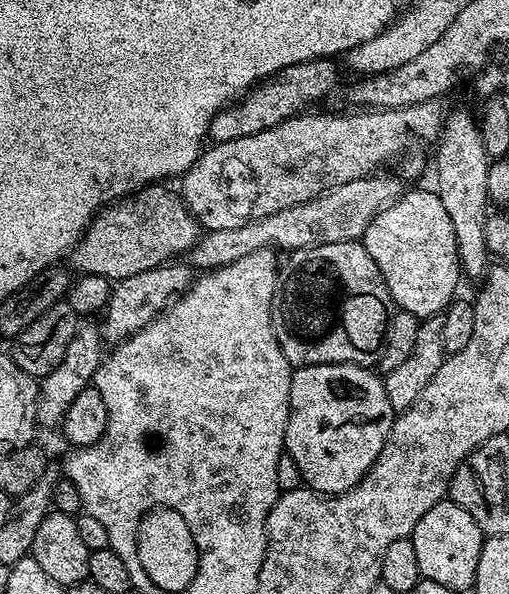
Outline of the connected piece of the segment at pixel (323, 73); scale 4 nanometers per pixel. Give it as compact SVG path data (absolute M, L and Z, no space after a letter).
M332 58L308 60L305 64L286 66L281 72L275 72L255 88L249 88L239 102L233 102L216 112L208 127L207 139L212 144L221 144L234 142L234 138L250 138L250 134L262 134L262 130L277 128L284 120L319 105L316 103L323 96L330 95L340 80L336 63Z

